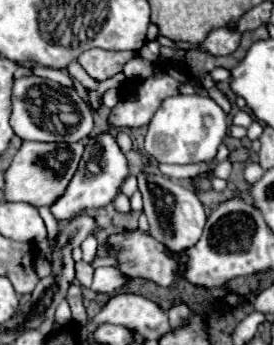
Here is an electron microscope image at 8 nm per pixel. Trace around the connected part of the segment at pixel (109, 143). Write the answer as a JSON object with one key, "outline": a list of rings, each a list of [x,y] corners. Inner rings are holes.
{"outline":[[[113,133],[97,135],[87,141],[83,159],[81,159],[71,183],[67,185],[65,193],[53,201],[53,205],[49,209],[57,221],[69,221],[75,215],[81,215],[83,211],[101,209],[113,201],[113,197],[119,193],[119,187],[125,177],[127,177],[127,159],[115,141],[115,135]]]}

